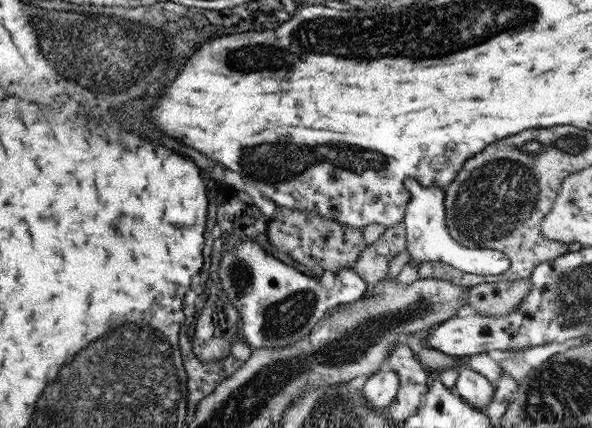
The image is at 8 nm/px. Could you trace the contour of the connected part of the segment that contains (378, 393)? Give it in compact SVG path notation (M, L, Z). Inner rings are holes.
M382 368L368 377L361 392L369 406L375 410L387 410L397 395L399 378L391 368Z

